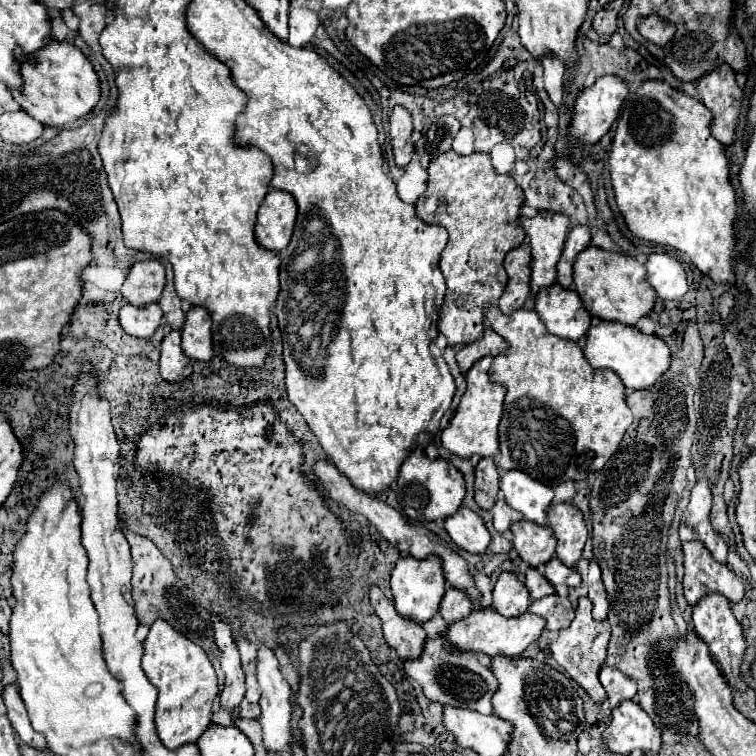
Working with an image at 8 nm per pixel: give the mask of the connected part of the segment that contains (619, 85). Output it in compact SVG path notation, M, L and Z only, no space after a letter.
M602 76L598 78L590 88L584 88L578 98L574 100L574 112L572 120L568 124L568 136L570 142L582 142L582 144L596 144L612 126L612 122L618 118L620 106L628 94L628 86L618 76Z

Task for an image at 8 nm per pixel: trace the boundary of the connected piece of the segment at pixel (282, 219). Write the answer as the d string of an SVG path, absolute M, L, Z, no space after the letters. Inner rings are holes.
M270 190L260 204L256 220L258 242L274 252L288 246L294 222L296 222L296 202L292 194L282 190Z

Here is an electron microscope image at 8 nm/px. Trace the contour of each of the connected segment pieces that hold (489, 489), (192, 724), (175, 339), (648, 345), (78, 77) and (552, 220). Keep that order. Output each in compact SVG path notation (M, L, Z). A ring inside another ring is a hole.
M482 458L476 466L476 484L474 484L474 498L478 502L480 508L490 510L492 504L496 502L498 496L498 486L500 476L498 476L498 468L494 464L492 458Z
M158 618L144 640L142 670L150 682L158 688L156 700L156 732L166 748L178 748L188 742L196 742L210 724L214 702L220 694L218 678L206 652L176 632L166 620Z
M172 330L162 340L162 354L160 354L160 376L166 382L182 382L192 374L192 360L186 358L180 350L180 334Z
M598 320L598 324L590 326L584 338L584 348L582 348L586 360L594 368L608 368L614 370L626 388L642 390L646 386L652 386L670 366L670 352L668 346L662 338L658 336L648 336L640 332L634 326L626 326L622 322L608 322L608 320Z
M50 40L50 44L38 50L34 58L36 66L32 66L30 60L24 60L22 64L24 74L22 92L12 92L14 100L22 106L24 112L28 112L34 120L38 120L44 126L58 128L72 124L78 118L84 118L86 114L92 112L92 108L98 104L102 96L102 88L92 62L82 54L80 48L68 42Z
M540 210L534 218L520 216L518 226L524 228L532 248L530 290L536 294L540 288L556 282L556 262L558 254L562 254L562 242L566 240L570 222L562 214Z

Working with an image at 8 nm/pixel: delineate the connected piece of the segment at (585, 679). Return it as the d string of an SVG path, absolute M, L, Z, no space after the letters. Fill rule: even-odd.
M580 598L578 608L576 608L576 618L550 644L550 652L552 652L554 660L568 672L568 676L572 680L576 680L592 696L594 702L604 702L606 690L602 688L602 684L598 680L598 672L600 672L604 658L606 658L606 646L608 646L608 638L610 638L610 622L608 620L600 620L600 622L594 620L590 610L592 610L592 602L588 598Z

